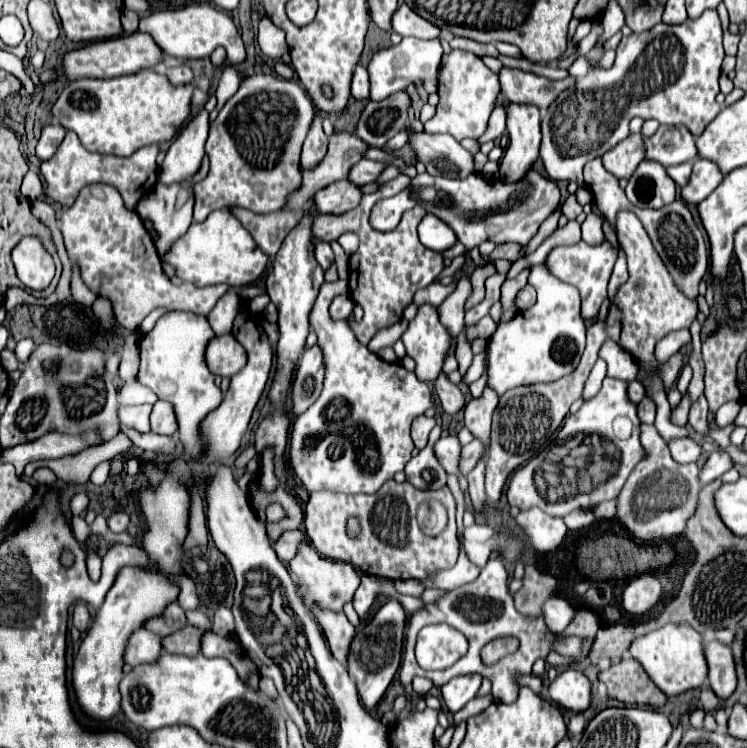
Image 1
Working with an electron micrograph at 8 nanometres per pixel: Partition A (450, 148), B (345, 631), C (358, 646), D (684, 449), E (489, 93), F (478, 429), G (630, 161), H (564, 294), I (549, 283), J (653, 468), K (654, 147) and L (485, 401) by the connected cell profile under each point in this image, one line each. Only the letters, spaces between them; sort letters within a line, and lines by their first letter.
A
B
C
D
E
F L
G
H I
J
K

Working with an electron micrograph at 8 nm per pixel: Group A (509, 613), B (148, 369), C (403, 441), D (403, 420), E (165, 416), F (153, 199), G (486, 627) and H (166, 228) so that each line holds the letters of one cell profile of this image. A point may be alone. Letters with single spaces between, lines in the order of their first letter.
A G
B
C D
E
F H

